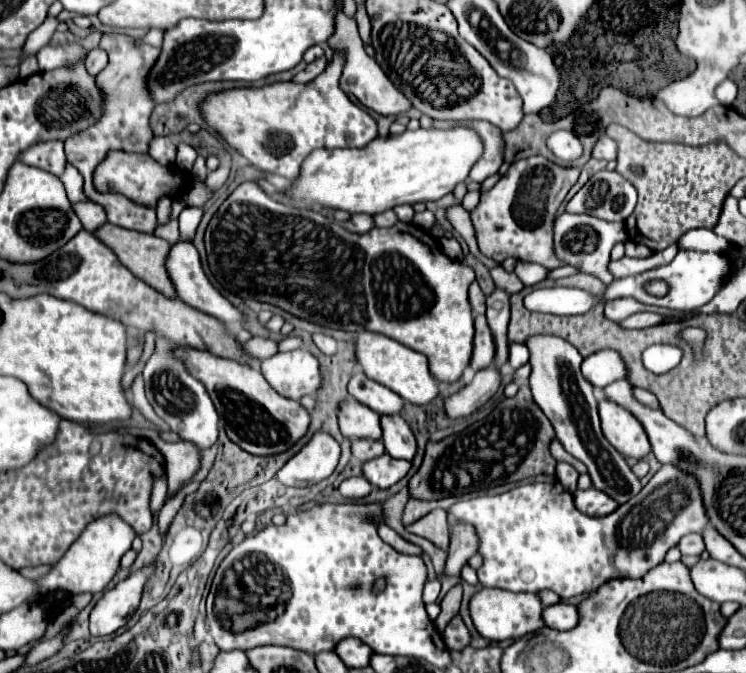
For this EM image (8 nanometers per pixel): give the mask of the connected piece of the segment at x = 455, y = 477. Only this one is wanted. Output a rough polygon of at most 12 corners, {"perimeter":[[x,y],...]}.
{"perimeter":[[529,386],[429,440],[409,496],[439,500],[555,474]]}

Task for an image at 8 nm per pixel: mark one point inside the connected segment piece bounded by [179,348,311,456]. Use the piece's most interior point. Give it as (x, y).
(262, 422)

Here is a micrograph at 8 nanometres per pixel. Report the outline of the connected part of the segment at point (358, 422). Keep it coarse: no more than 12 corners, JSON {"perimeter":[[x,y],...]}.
{"perimeter":[[353,398],[341,404],[345,438],[381,440],[381,416]]}

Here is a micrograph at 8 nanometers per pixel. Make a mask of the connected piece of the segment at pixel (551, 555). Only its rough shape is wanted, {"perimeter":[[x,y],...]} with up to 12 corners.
{"perimeter":[[663,466],[609,516],[559,482],[449,508],[483,588],[593,594],[709,524]]}

